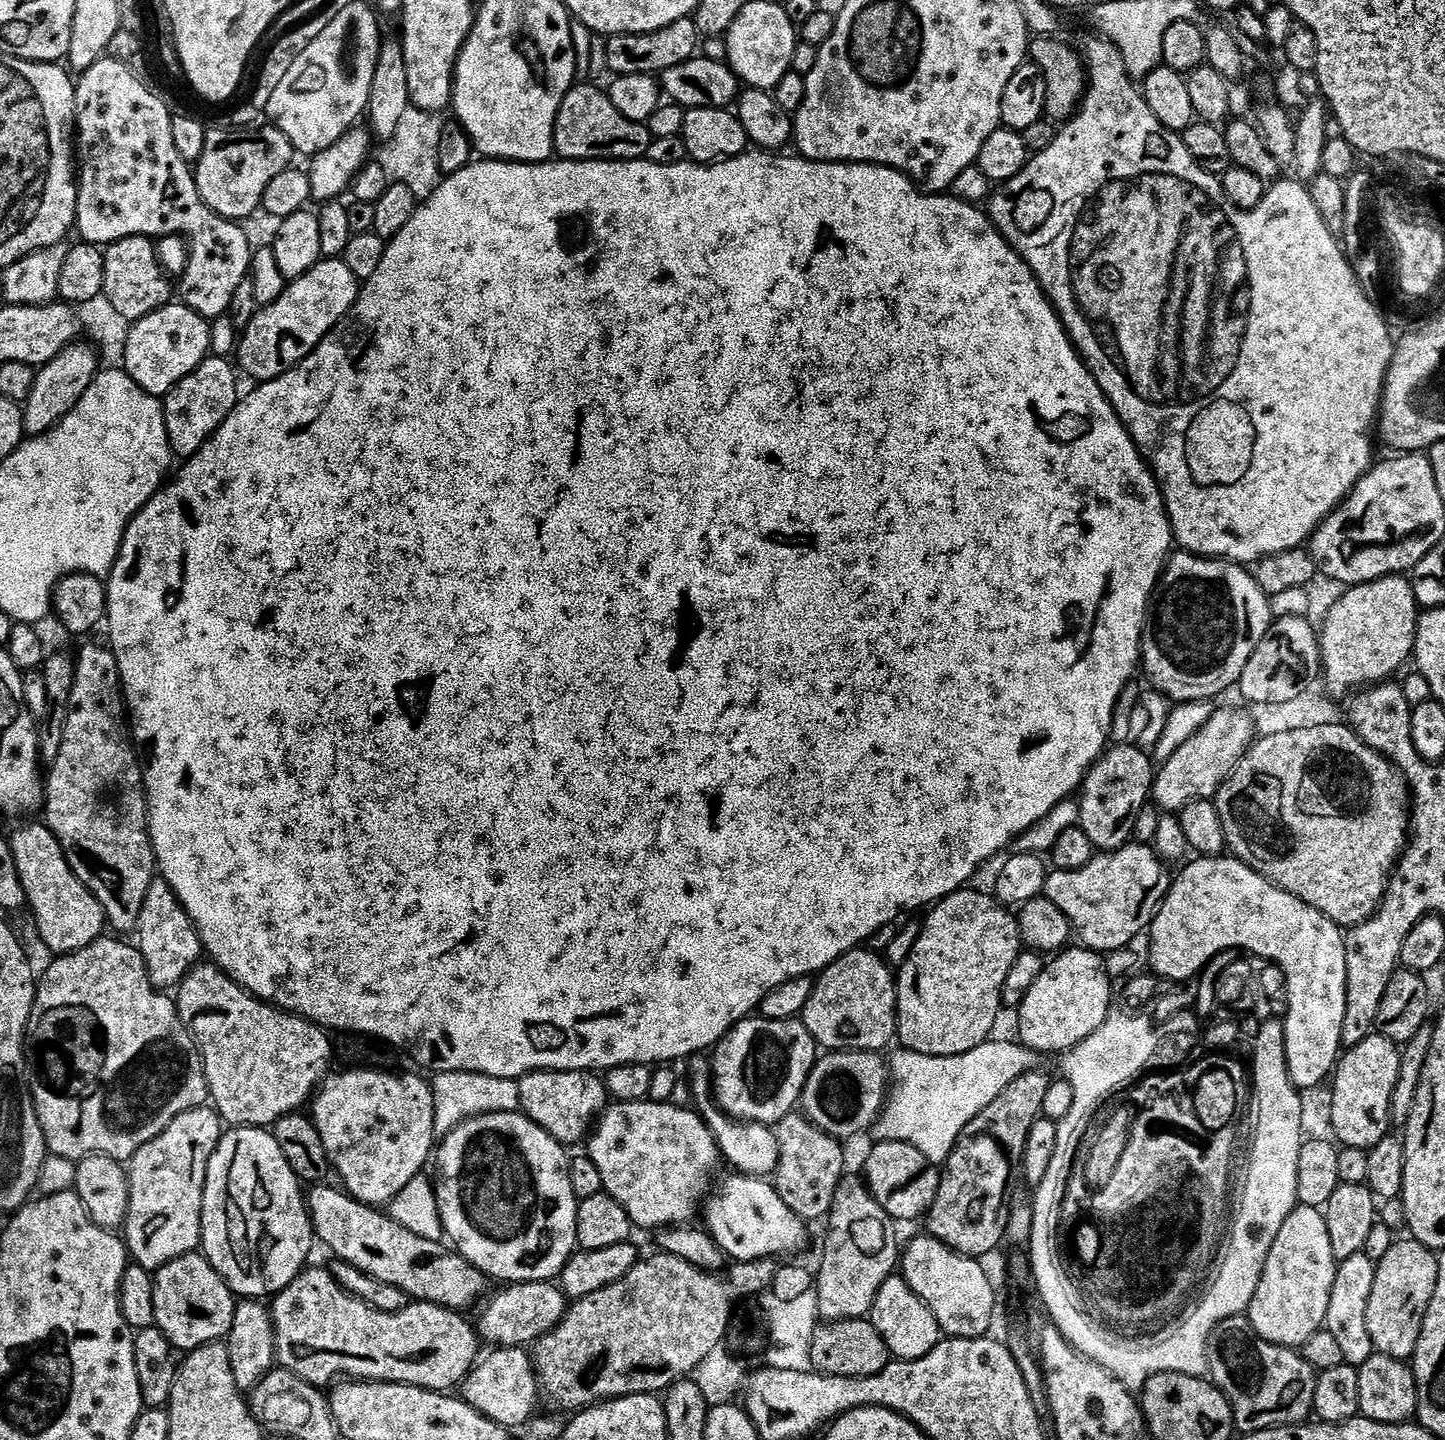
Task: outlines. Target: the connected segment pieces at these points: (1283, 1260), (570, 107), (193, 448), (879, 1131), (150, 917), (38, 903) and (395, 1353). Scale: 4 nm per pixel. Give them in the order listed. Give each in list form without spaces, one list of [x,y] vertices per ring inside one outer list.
[[[1300,1204],[1288,1215],[1286,1222],[1282,1222],[1282,1230],[1278,1230],[1278,1238],[1274,1238],[1274,1246],[1270,1246],[1258,1290],[1254,1290],[1254,1298],[1248,1307],[1246,1315],[1255,1332],[1284,1348],[1299,1349],[1315,1332],[1325,1327],[1324,1319],[1326,1310],[1330,1310],[1330,1290],[1334,1290],[1337,1267],[1323,1211]]]
[[[580,82],[566,94],[558,110],[554,130],[555,155],[561,160],[645,159],[654,145],[654,137],[647,123],[624,117],[608,97],[607,91],[600,89],[599,92],[596,88],[591,83]]]
[[[216,354],[209,355],[207,360],[203,360],[195,370],[186,374],[186,378],[182,378],[182,382],[178,382],[178,386],[174,386],[168,395],[163,397],[166,434],[172,447],[173,457],[187,458],[202,450],[204,443],[216,435],[228,415],[237,411],[238,372],[233,361],[228,360],[223,360]]]
[[[995,1040],[979,1044],[976,1049],[967,1050],[966,1054],[954,1057],[930,1057],[907,1050],[894,1053],[892,1060],[890,1056],[890,1095],[887,1097],[884,1111],[874,1125],[875,1139],[906,1142],[922,1150],[922,1154],[926,1154],[932,1164],[943,1166],[950,1158],[956,1143],[960,1141],[962,1130],[966,1130],[966,1126],[970,1126],[970,1122],[974,1122],[974,1118],[978,1118],[978,1114],[982,1114],[982,1110],[986,1110],[986,1106],[990,1106],[990,1102],[994,1102],[994,1098],[998,1098],[998,1094],[1002,1094],[1002,1090],[1006,1090],[1006,1086],[1010,1086],[1010,1082],[1014,1082],[1015,1078],[1037,1071],[1041,1067],[1041,1053],[1026,1047],[1023,1042]]]
[[[154,882],[147,892],[146,902],[143,903],[142,914],[136,927],[137,934],[136,946],[143,954],[151,984],[163,992],[179,987],[181,981],[189,977],[204,954],[203,944],[192,920],[181,907],[173,888],[163,882]]]
[[[39,823],[28,824],[10,836],[20,879],[19,887],[24,890],[24,896],[36,915],[40,940],[52,954],[82,950],[105,935],[104,907],[97,902],[96,895],[88,889],[87,883],[76,877],[76,872],[72,869],[73,861],[49,830],[47,823]]]
[[[305,1267],[288,1288],[276,1293],[270,1304],[272,1324],[276,1327],[276,1359],[279,1367],[317,1386],[331,1385],[337,1378],[347,1378],[349,1381],[413,1384],[442,1393],[454,1389],[455,1384],[463,1385],[469,1373],[476,1368],[482,1340],[477,1329],[473,1325],[471,1328],[460,1317],[463,1315],[459,1311],[437,1304],[412,1302],[401,1312],[383,1312],[341,1288],[327,1267],[312,1267]]]

